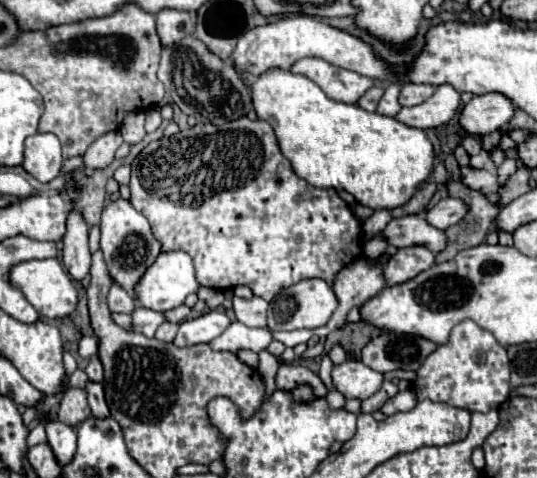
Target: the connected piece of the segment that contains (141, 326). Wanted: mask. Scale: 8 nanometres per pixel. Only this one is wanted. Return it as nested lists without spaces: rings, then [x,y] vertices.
[[[138,306],[134,312],[132,312],[132,330],[134,332],[140,332],[148,338],[154,338],[154,332],[156,328],[164,322],[166,318],[160,314],[160,312],[154,312],[154,310],[148,310],[148,308],[142,308]]]

